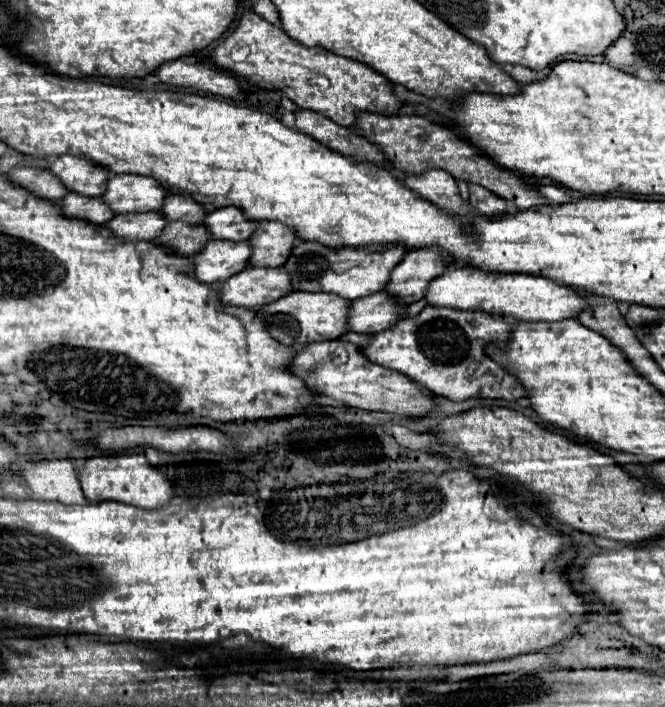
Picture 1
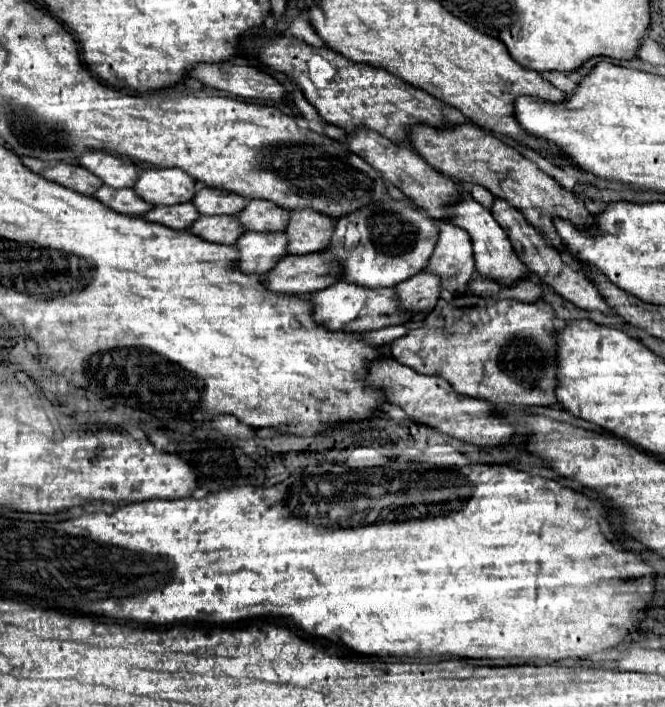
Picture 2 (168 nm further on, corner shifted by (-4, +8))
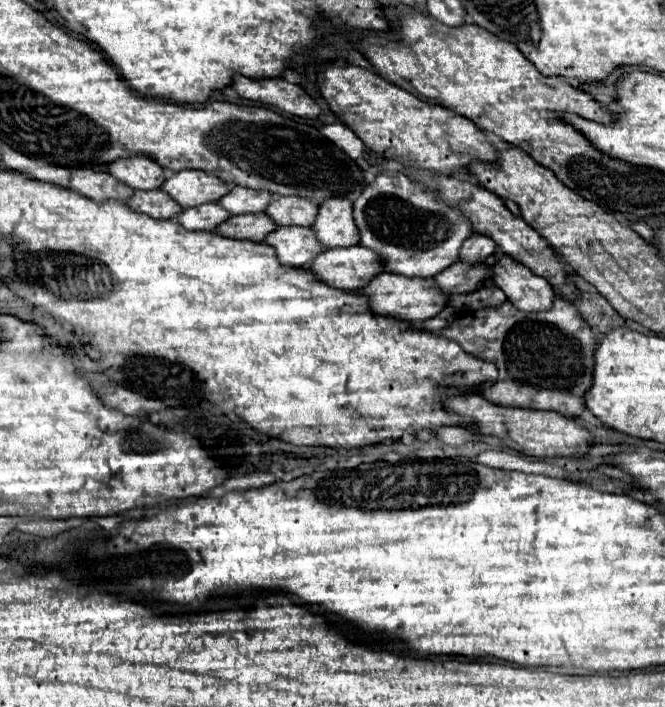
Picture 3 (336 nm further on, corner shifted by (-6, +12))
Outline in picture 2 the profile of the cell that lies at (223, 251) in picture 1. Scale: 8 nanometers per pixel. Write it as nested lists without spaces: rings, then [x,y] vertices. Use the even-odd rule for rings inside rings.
[[[244,232],[234,246],[240,254],[236,268],[244,274],[264,274],[286,254],[282,232]]]

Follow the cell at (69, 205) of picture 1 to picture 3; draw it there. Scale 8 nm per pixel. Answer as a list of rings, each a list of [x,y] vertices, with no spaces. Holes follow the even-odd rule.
[[[136,190],[134,196],[128,200],[128,206],[136,212],[148,214],[154,220],[170,220],[182,212],[182,206],[172,200],[164,190]]]

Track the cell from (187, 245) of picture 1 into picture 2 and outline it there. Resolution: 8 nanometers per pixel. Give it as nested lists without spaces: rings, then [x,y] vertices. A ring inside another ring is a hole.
[[[200,216],[196,222],[192,222],[188,232],[208,242],[232,244],[232,240],[236,240],[236,236],[240,236],[244,230],[240,224],[236,224],[234,216]]]

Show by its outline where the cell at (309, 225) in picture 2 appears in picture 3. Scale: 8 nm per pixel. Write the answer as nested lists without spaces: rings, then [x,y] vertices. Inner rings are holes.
[[[332,198],[320,206],[314,232],[326,248],[348,248],[360,242],[360,232],[352,216],[348,198]]]

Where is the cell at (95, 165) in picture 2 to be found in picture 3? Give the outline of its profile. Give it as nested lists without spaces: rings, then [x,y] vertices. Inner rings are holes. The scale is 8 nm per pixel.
[[[146,156],[116,160],[108,164],[108,170],[112,176],[116,176],[134,190],[158,190],[168,178],[168,172],[164,172],[162,166]]]

